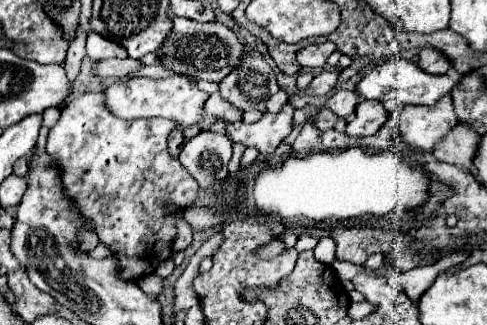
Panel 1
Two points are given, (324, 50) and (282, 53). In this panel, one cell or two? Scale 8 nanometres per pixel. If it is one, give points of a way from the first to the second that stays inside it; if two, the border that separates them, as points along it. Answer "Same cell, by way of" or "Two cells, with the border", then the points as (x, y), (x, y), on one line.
Two cells, with the border (304, 70), (303, 66), (299, 64), (296, 56), (300, 50), (303, 50), (305, 47), (308, 46)

